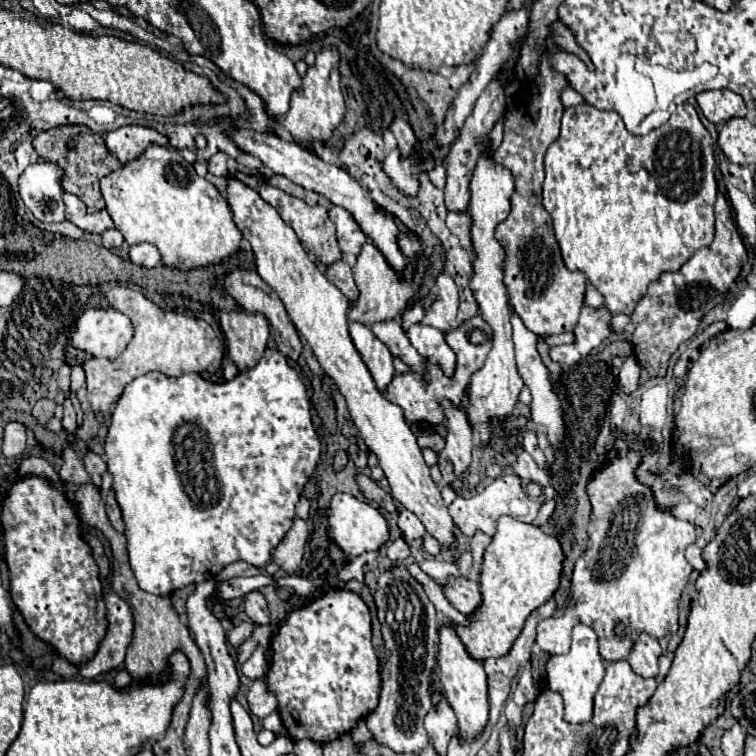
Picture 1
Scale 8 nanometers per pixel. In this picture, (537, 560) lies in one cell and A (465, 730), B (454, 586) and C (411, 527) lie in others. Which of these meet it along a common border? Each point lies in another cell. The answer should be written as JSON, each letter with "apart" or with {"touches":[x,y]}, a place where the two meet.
{"A":{"touches":[464,644]},"B":{"touches":[480,597]},"C":"apart"}

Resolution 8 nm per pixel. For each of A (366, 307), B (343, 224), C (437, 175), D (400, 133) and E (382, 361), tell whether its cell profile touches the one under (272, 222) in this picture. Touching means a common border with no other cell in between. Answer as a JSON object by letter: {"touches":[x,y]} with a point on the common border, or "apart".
{"A":{"touches":[346,312]},"B":"apart","C":"apart","D":"apart","E":{"touches":[362,359]}}

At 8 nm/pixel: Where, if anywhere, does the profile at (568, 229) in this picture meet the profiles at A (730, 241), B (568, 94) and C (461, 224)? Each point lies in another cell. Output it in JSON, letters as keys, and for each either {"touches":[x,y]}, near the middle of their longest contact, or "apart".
{"A":{"touches":[684,262]},"B":{"touches":[573,105]},"C":"apart"}

